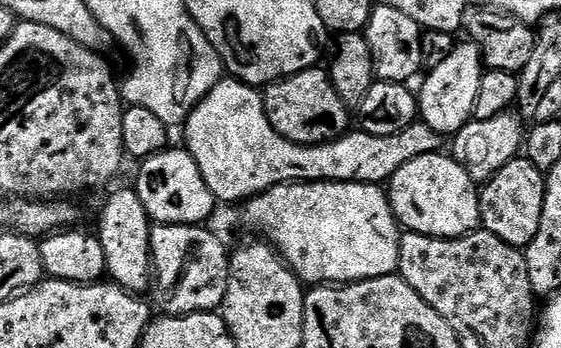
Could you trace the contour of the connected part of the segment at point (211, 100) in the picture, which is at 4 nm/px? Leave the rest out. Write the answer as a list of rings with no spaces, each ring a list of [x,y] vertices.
[[[224,76],[219,83],[203,97],[195,106],[185,123],[187,142],[185,149],[197,160],[197,168],[201,168],[201,176],[205,176],[205,184],[209,184],[209,192],[213,192],[216,203],[240,202],[257,197],[274,186],[286,182],[369,182],[372,184],[390,183],[392,176],[401,168],[401,164],[409,164],[409,160],[417,160],[417,156],[437,154],[444,149],[444,139],[429,124],[422,120],[415,122],[405,132],[397,132],[397,136],[373,136],[366,134],[361,128],[354,132],[334,138],[332,142],[322,142],[316,146],[302,146],[277,132],[269,120],[263,107],[262,93],[254,86],[239,81],[234,76]]]

